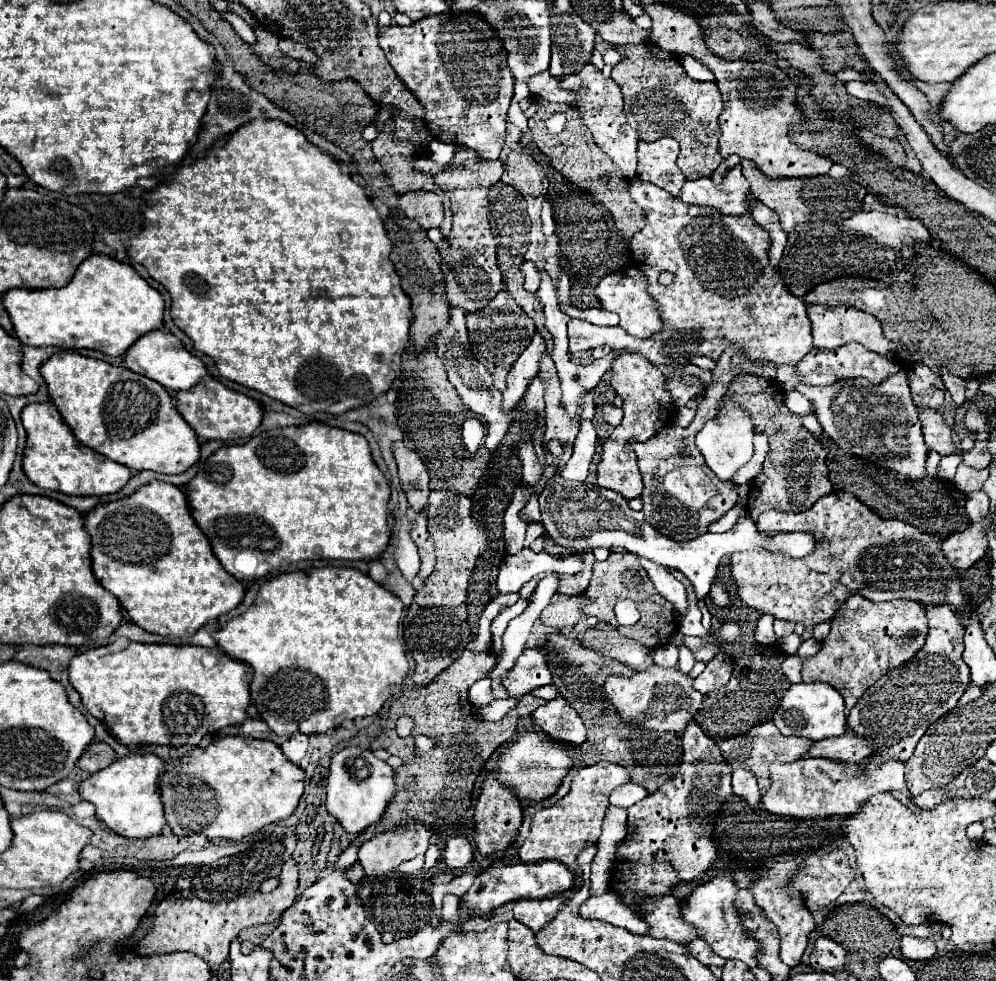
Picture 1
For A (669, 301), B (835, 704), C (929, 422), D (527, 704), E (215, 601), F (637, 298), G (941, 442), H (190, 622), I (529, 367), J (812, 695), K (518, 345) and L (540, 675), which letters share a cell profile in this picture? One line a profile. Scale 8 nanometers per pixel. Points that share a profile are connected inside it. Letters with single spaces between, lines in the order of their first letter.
A
B J
C G
D
E H
F
I
K
L

